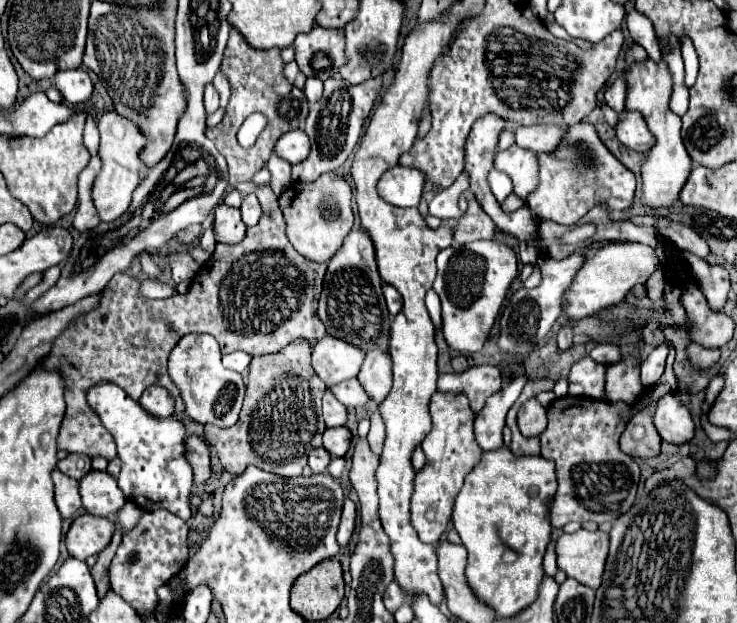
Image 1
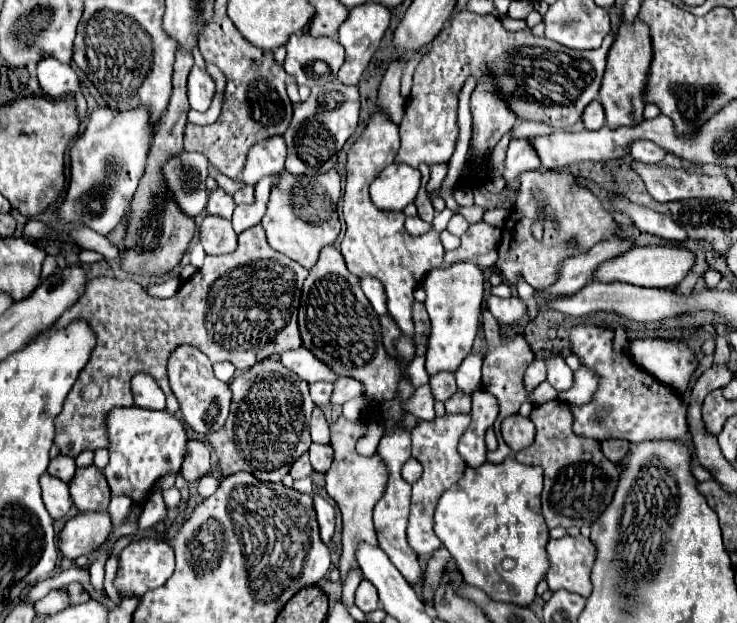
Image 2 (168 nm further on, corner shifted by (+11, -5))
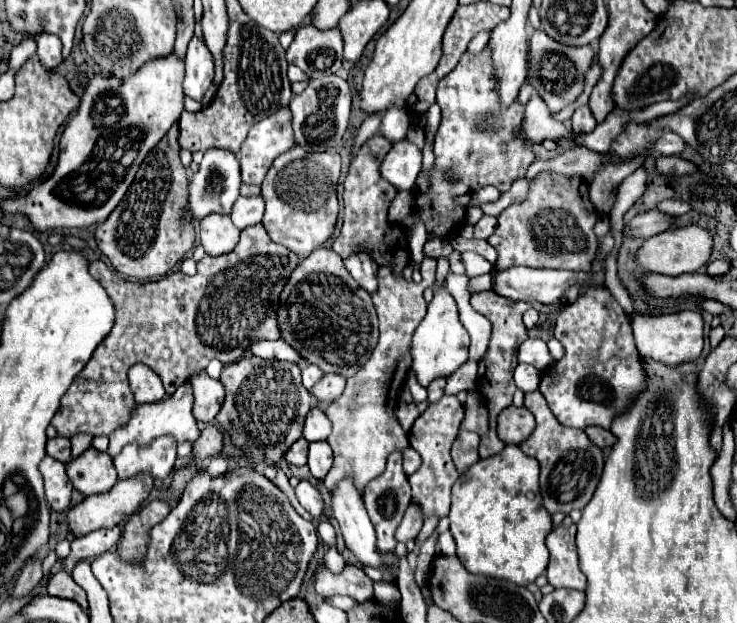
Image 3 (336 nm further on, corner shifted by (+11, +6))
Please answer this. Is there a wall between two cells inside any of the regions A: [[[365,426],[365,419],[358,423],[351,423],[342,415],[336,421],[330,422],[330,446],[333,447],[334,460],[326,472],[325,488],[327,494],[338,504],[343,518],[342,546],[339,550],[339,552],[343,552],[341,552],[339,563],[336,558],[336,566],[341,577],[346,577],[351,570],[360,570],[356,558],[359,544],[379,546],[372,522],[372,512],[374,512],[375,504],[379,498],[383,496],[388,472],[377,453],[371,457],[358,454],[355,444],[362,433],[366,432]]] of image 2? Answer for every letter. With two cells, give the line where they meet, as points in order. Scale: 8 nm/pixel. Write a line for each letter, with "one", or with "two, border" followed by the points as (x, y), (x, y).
A: one

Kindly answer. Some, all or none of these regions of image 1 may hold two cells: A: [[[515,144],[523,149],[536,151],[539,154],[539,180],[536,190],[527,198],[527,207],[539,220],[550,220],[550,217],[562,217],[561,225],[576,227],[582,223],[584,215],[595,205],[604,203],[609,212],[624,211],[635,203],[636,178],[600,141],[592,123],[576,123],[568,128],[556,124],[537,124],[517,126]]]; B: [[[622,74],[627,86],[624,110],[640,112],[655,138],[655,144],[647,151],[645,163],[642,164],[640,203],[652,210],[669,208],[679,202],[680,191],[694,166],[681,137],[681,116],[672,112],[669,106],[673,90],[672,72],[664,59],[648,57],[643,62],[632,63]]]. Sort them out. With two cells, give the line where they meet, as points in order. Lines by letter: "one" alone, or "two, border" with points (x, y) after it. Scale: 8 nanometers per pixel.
A: two, border (566, 128), (560, 143), (552, 152), (542, 152), (539, 154)
B: one

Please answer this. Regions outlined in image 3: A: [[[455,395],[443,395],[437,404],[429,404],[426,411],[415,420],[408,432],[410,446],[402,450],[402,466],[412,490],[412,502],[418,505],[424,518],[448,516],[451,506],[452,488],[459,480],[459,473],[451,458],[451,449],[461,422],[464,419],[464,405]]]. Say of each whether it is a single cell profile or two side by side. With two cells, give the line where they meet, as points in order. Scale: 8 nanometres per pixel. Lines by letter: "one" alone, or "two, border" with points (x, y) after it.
A: two, border (409, 446), (419, 455), (421, 463), (417, 470), (408, 476)

